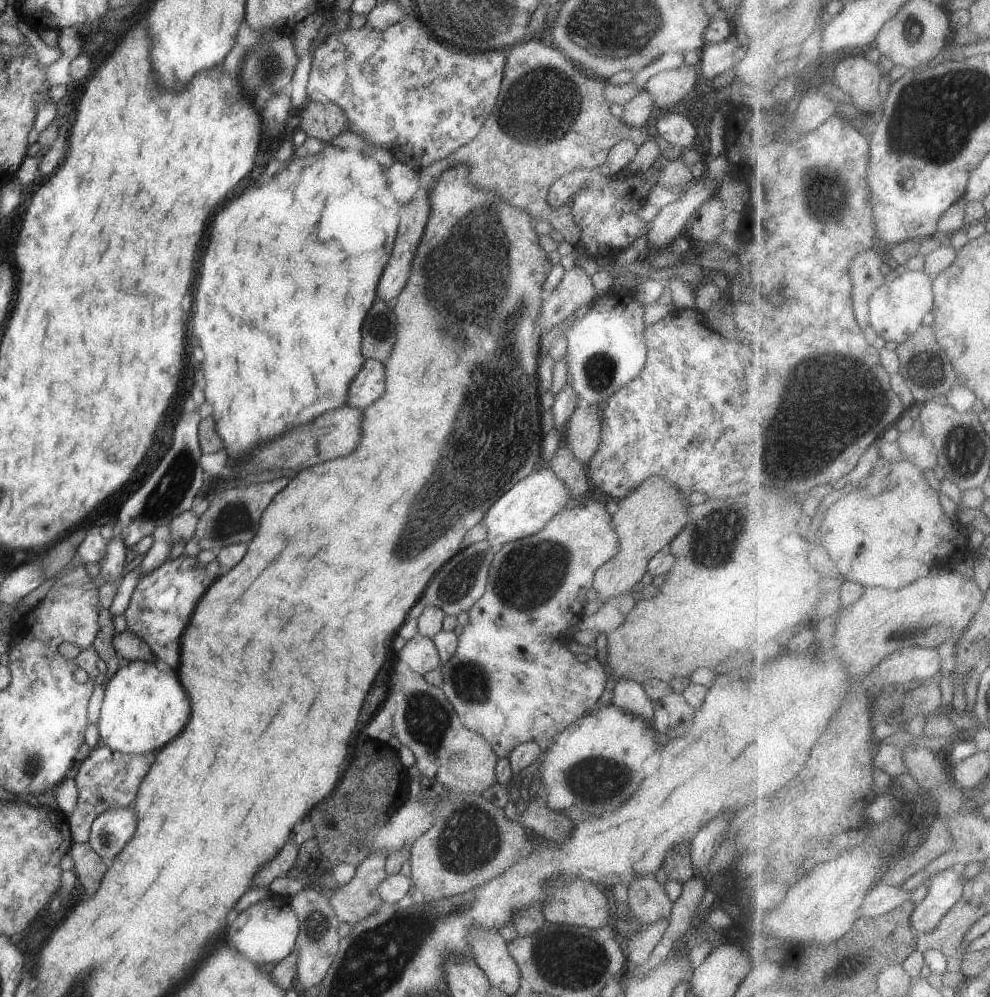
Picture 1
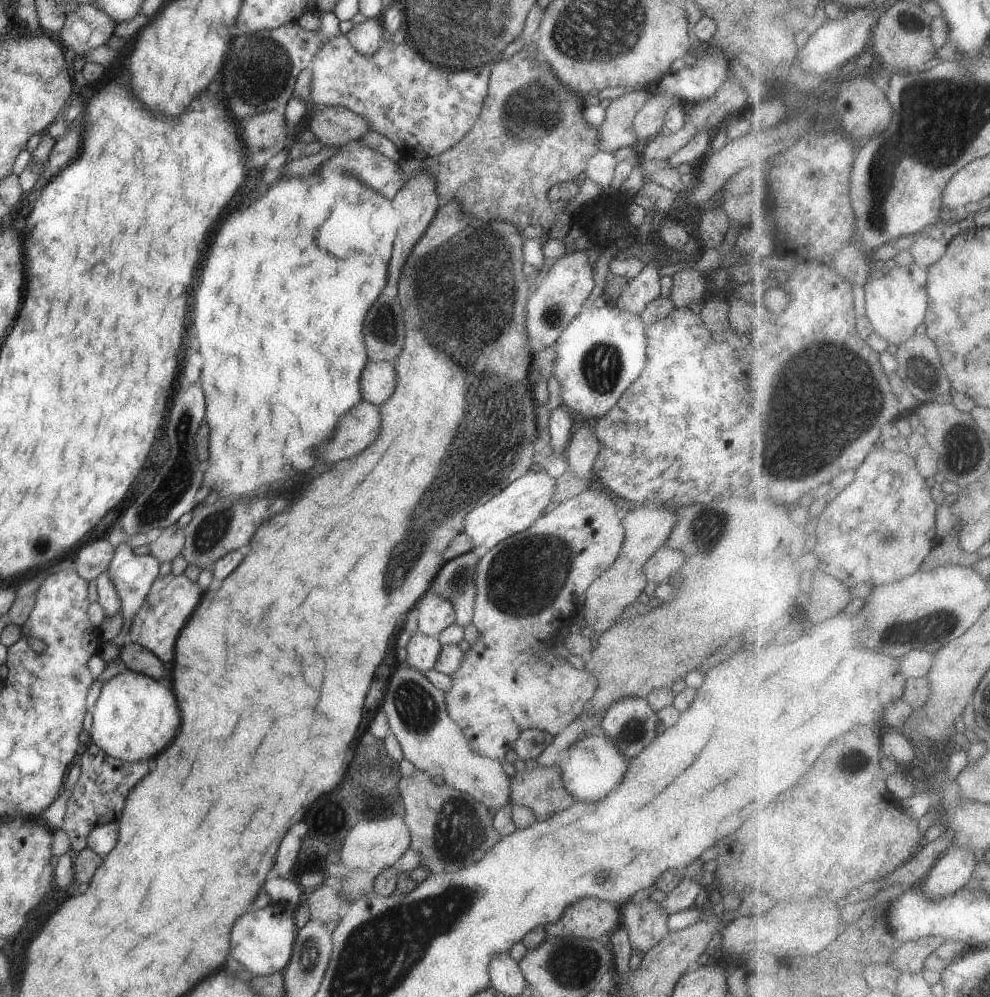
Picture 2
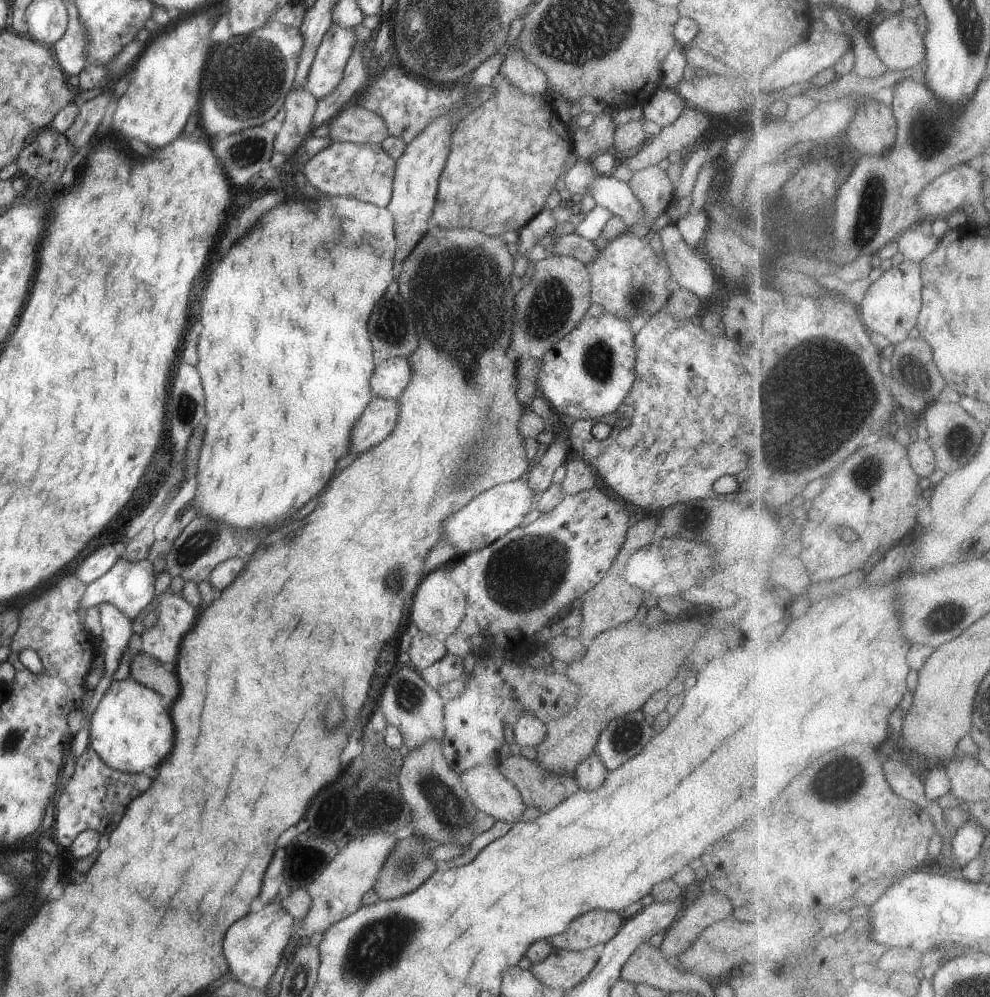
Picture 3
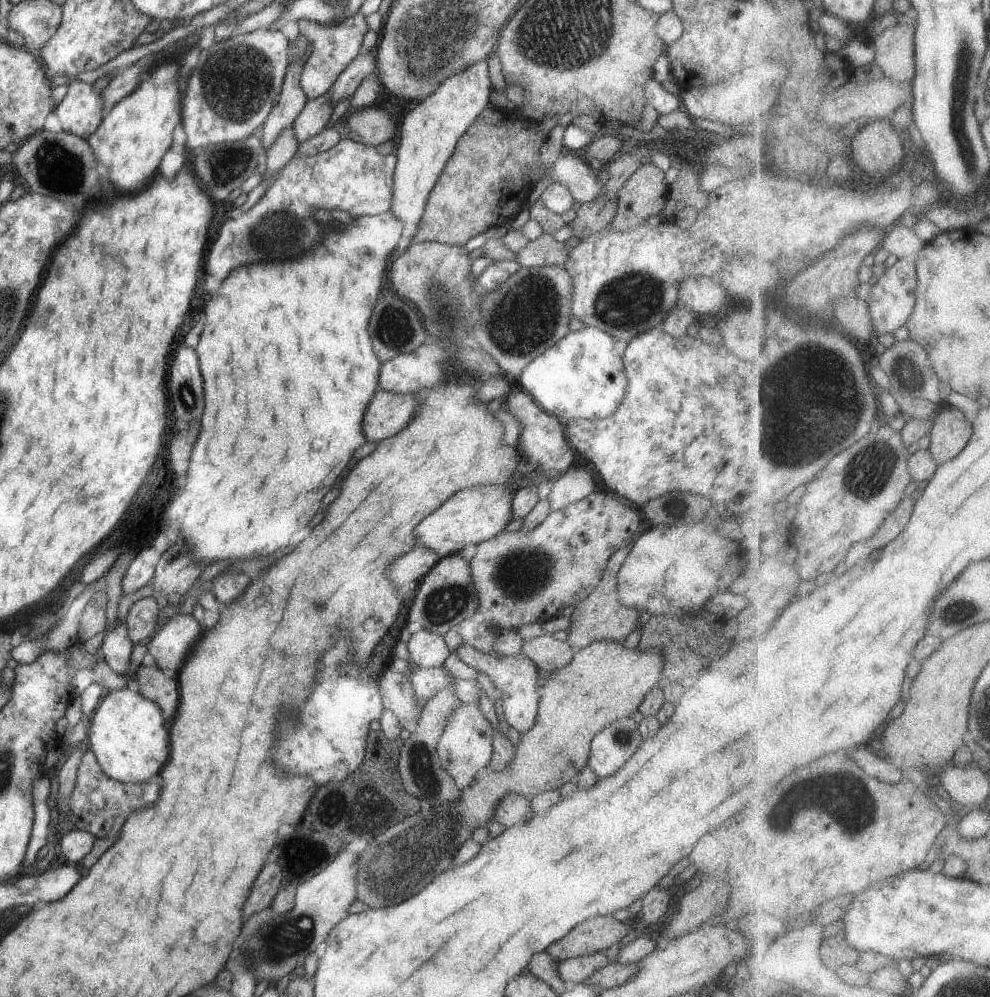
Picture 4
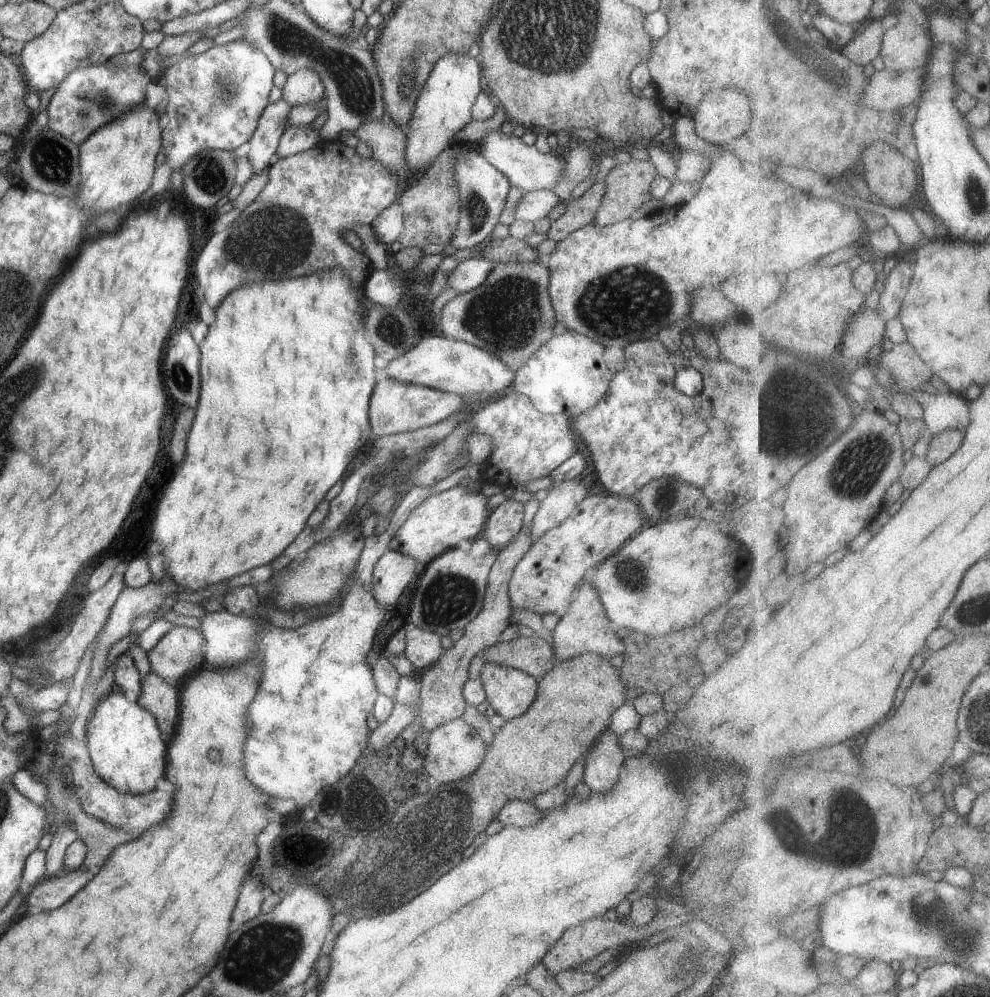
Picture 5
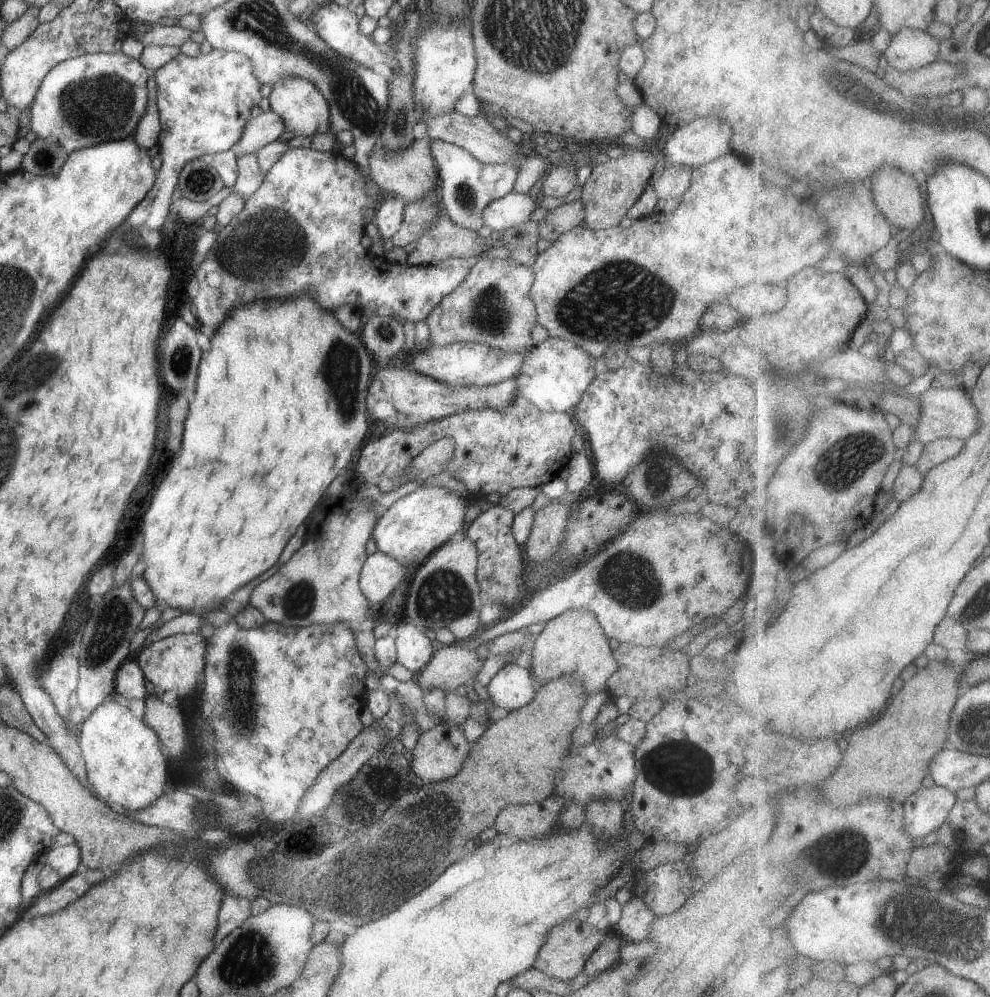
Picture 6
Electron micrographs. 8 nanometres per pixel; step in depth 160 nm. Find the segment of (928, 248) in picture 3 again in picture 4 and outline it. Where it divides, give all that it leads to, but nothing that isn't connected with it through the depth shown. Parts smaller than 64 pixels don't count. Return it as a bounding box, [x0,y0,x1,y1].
[882,224,928,259]

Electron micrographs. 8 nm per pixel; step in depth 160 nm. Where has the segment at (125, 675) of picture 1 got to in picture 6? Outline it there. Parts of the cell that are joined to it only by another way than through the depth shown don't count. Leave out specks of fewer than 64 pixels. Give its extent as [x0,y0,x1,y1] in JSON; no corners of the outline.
[78,697,168,812]

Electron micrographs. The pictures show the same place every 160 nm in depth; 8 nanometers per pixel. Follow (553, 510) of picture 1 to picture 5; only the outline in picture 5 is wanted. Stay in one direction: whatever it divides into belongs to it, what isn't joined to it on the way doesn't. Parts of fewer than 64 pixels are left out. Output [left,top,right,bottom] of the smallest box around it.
[392,485,491,571]

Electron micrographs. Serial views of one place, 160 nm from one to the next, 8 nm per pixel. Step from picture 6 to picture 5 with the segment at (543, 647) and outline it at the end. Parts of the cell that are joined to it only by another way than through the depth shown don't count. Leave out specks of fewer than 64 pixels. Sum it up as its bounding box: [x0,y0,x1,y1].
[550,582,625,661]

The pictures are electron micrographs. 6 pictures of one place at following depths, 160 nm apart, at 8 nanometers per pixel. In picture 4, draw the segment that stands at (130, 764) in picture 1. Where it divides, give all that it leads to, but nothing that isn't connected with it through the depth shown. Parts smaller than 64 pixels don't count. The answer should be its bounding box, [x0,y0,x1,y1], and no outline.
[71,750,160,839]

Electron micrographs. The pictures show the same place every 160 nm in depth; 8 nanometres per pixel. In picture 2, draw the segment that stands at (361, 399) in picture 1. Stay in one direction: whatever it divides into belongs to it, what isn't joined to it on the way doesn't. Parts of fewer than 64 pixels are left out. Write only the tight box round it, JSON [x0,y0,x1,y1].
[360,361,396,405]

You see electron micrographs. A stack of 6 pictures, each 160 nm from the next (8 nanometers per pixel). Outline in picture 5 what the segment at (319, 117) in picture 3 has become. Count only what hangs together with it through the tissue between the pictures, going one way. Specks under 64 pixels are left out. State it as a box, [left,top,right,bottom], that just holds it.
[276,125,322,159]

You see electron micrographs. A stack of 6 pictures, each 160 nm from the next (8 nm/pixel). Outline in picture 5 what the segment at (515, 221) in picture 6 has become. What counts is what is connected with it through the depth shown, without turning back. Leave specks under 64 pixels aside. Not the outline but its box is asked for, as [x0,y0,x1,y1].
[515,189,561,222]

